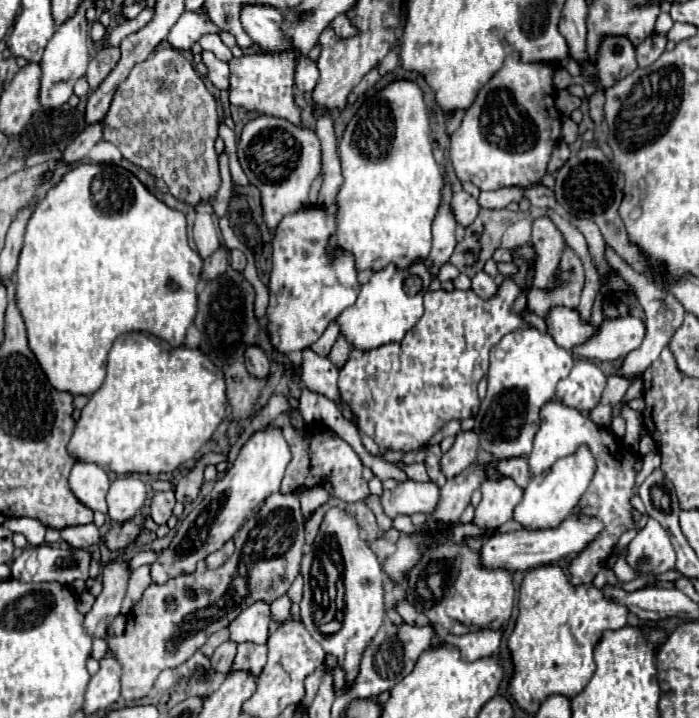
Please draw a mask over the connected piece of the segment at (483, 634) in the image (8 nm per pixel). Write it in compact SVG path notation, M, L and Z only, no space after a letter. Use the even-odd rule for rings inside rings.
M482 628L478 632L468 632L462 636L456 634L446 634L444 638L448 644L456 644L468 660L476 660L476 656L490 656L492 652L498 650L500 640L502 640L502 630L492 630L492 628Z

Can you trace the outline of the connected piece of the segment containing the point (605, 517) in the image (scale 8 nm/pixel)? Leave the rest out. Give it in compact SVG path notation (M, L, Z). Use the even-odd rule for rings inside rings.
M552 398L550 402L546 402L542 406L540 420L542 420L542 424L540 424L540 430L536 432L534 448L528 454L528 466L534 476L548 470L558 458L570 456L580 444L588 444L592 448L592 454L596 456L598 470L594 474L592 486L588 486L588 490L580 498L576 514L588 512L590 516L600 518L604 522L604 532L596 538L596 544L588 544L588 548L584 548L584 552L580 552L580 556L574 558L570 564L572 584L586 584L586 582L592 582L594 576L598 574L598 570L604 566L604 562L612 554L614 546L618 544L618 538L626 530L636 526L636 522L632 522L632 518L630 518L630 510L632 510L630 496L632 496L632 488L634 488L636 468L642 466L642 458L638 454L634 456L624 446L624 442L620 446L620 442L616 440L616 436L612 432L596 426L590 418L584 418L576 408L562 404L558 398Z

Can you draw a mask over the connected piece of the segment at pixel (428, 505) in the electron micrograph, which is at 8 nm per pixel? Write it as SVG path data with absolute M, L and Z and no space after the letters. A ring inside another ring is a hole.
M400 482L394 490L382 492L382 506L386 516L394 518L398 514L432 514L440 502L440 488L434 482Z

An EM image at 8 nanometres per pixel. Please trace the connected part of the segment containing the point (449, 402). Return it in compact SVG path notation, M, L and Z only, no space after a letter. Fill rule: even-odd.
M506 278L500 284L498 296L492 300L480 300L472 290L438 290L438 292L426 292L424 294L424 316L418 320L418 324L404 336L400 342L390 342L372 350L354 350L348 364L340 370L338 388L342 394L342 400L354 410L356 426L362 434L368 434L380 448L390 450L418 450L422 448L430 436L440 430L450 420L466 420L478 412L480 400L476 394L478 380L488 372L488 354L490 348L494 348L502 336L508 332L514 332L516 328L526 326L520 314L512 314L510 306L520 294L520 286L514 284L512 278ZM474 352L474 366L470 374L464 374L460 370L460 360L464 354Z

